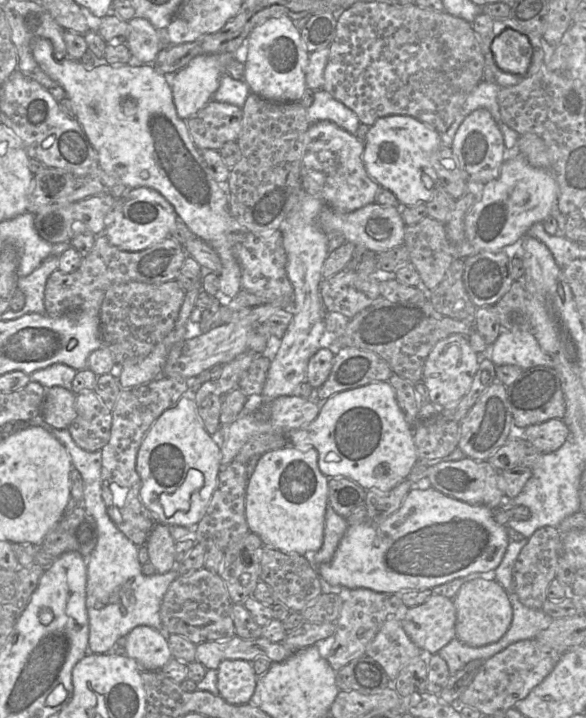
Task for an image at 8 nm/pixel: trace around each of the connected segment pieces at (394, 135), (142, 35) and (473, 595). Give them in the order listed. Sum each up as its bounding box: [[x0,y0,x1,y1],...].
[[363,115,441,205],[127,17,160,66],[453,572,513,647]]

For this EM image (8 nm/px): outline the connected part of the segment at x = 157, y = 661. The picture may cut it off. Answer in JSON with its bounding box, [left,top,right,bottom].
[125,625,172,671]

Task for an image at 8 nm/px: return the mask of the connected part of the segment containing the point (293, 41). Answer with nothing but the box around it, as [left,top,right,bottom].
[233,16,309,103]

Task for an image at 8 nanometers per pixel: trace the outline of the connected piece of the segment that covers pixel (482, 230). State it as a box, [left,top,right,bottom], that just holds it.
[464,154,558,251]

